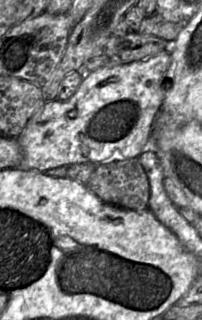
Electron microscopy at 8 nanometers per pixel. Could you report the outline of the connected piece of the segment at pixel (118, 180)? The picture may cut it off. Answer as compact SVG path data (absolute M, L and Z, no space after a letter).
M139 158L97 164L86 186L104 203L134 211L149 208L149 181Z

